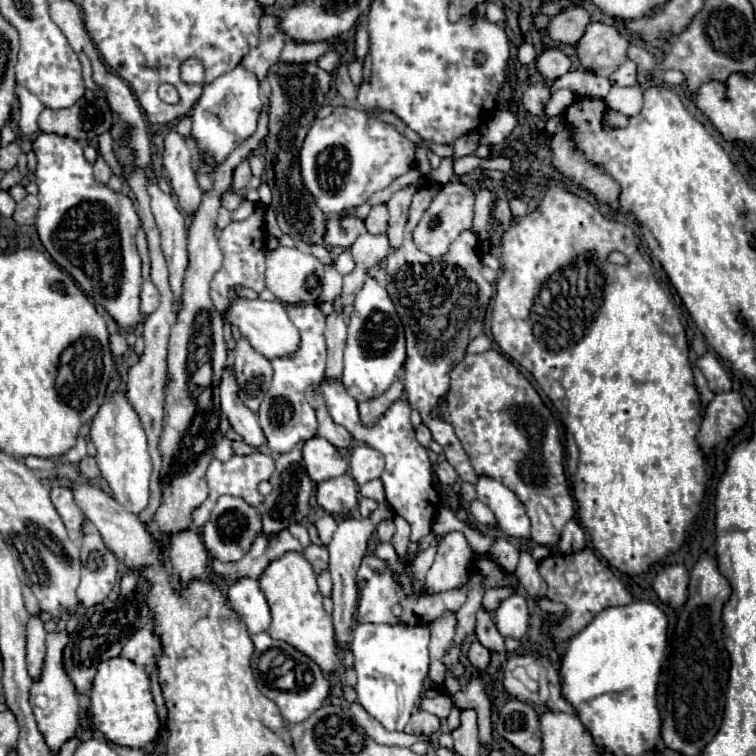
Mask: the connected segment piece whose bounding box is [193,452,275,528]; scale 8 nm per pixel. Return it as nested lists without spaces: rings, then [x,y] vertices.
[[[261,452],[251,454],[251,456],[237,456],[237,454],[235,454],[229,462],[211,460],[211,464],[209,464],[209,468],[207,468],[207,476],[205,476],[205,480],[207,480],[207,484],[209,484],[209,496],[207,496],[207,500],[193,512],[193,524],[195,524],[197,528],[201,528],[201,526],[209,520],[211,510],[213,510],[215,504],[217,504],[217,498],[219,498],[219,496],[225,496],[225,494],[243,498],[243,500],[245,500],[247,504],[251,504],[251,506],[259,506],[259,502],[263,502],[263,496],[259,494],[257,486],[259,486],[259,482],[269,480],[269,476],[271,476],[273,470],[275,470],[273,458],[271,458],[271,456],[265,456],[265,454],[261,454]]]

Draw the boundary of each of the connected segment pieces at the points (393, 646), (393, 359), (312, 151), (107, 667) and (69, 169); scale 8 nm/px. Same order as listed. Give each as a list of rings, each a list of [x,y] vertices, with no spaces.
[[[359,624],[353,630],[359,704],[387,730],[403,730],[429,672],[429,624]]]
[[[367,276],[361,292],[353,304],[355,312],[351,314],[345,346],[345,372],[343,386],[351,398],[365,402],[381,396],[395,380],[399,380],[403,362],[405,362],[405,334],[401,318],[387,294],[387,290],[371,276]]]
[[[339,106],[327,118],[317,118],[301,148],[303,184],[325,214],[343,212],[365,204],[371,194],[387,188],[395,178],[413,168],[413,142],[391,124],[369,116],[363,110]]]
[[[121,656],[101,662],[91,690],[91,720],[107,736],[107,740],[119,746],[143,748],[145,744],[153,742],[161,724],[151,696],[151,682],[147,672]]]
[[[41,134],[33,142],[33,152],[39,160],[39,168],[35,170],[35,182],[39,186],[39,238],[53,260],[69,272],[79,286],[85,290],[89,298],[101,304],[107,314],[119,324],[121,330],[135,328],[143,316],[139,310],[139,294],[141,294],[141,260],[135,246],[135,232],[139,228],[139,214],[133,200],[125,194],[117,194],[103,184],[97,184],[93,178],[93,164],[83,158],[83,148],[77,140],[57,134]]]

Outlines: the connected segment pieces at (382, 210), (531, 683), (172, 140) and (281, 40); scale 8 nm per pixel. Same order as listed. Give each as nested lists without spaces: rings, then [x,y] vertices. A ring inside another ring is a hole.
[[[375,204],[369,212],[369,216],[365,218],[367,232],[371,232],[371,234],[379,234],[379,232],[387,230],[387,222],[389,222],[387,204]]]
[[[511,656],[505,666],[505,690],[523,702],[573,714],[575,708],[561,694],[561,678],[547,658]]]
[[[175,130],[165,134],[165,150],[163,150],[163,170],[171,182],[171,188],[179,200],[179,208],[185,214],[187,224],[191,224],[193,212],[199,206],[201,188],[197,184],[195,172],[191,168],[193,146]]]
[[[263,16],[259,44],[249,50],[249,54],[243,58],[241,64],[249,72],[253,72],[257,76],[257,80],[265,80],[269,74],[269,68],[279,60],[283,44],[285,44],[285,36],[277,26],[277,18]]]

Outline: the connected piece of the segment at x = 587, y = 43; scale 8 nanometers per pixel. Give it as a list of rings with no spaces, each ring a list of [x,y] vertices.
[[[591,22],[577,44],[581,64],[597,76],[611,76],[627,60],[629,38],[613,24]]]

